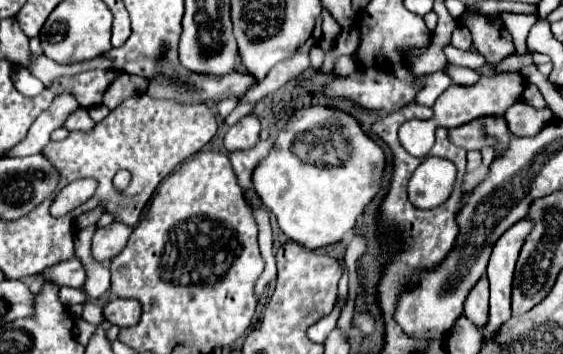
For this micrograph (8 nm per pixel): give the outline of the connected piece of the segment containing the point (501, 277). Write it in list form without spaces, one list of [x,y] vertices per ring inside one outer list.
[[[528,217],[520,219],[512,225],[494,245],[492,257],[488,263],[488,279],[490,279],[490,321],[488,331],[484,335],[494,335],[496,329],[510,319],[510,289],[514,265],[520,255],[520,249],[534,229],[534,221]]]

